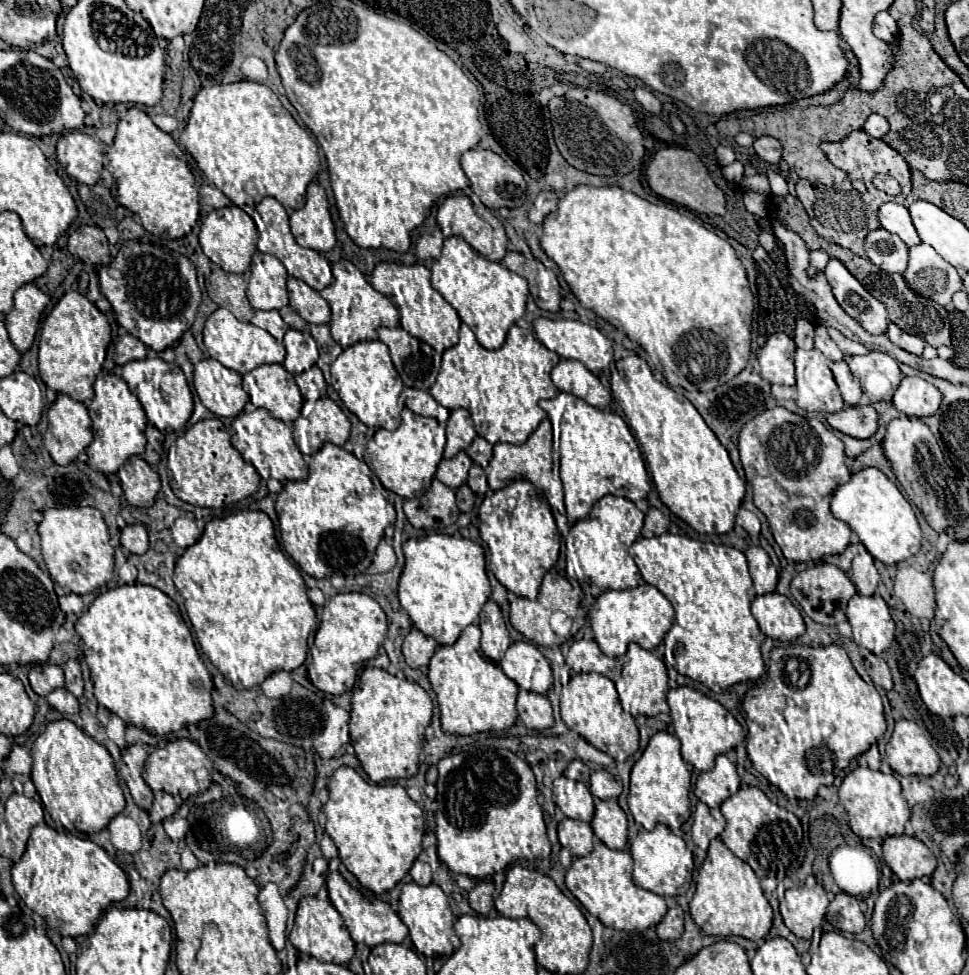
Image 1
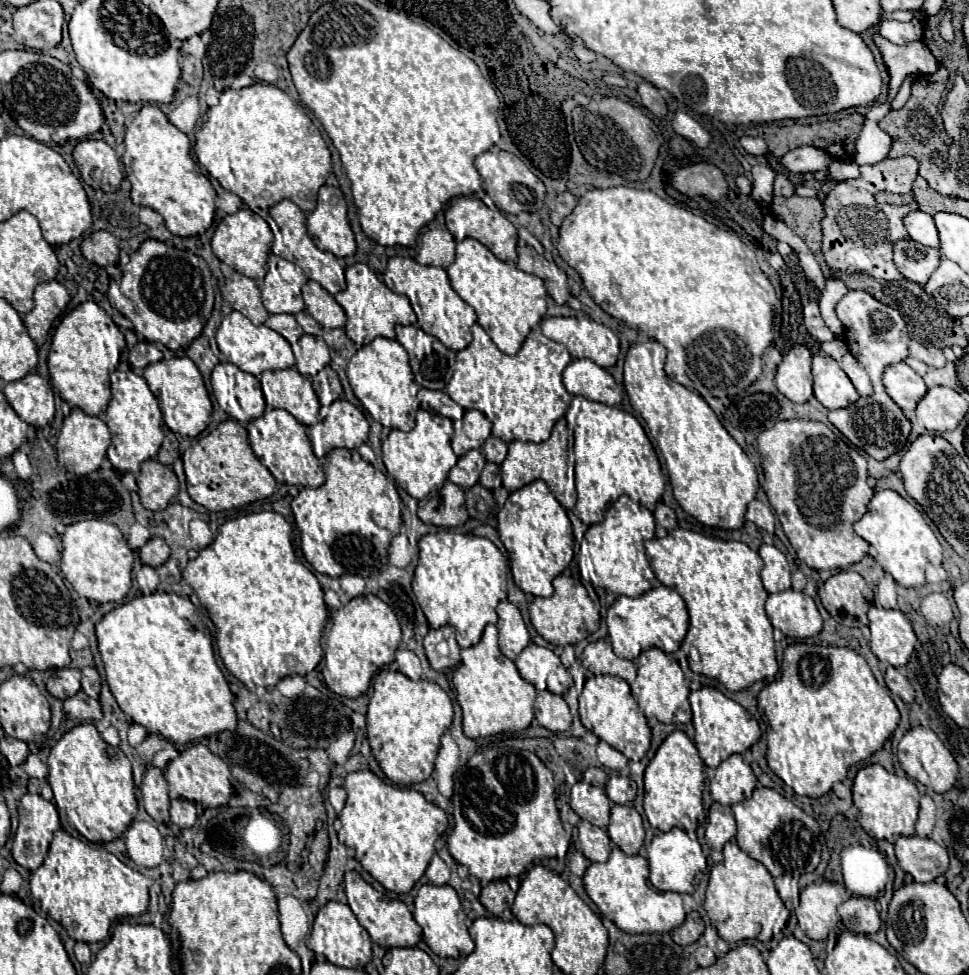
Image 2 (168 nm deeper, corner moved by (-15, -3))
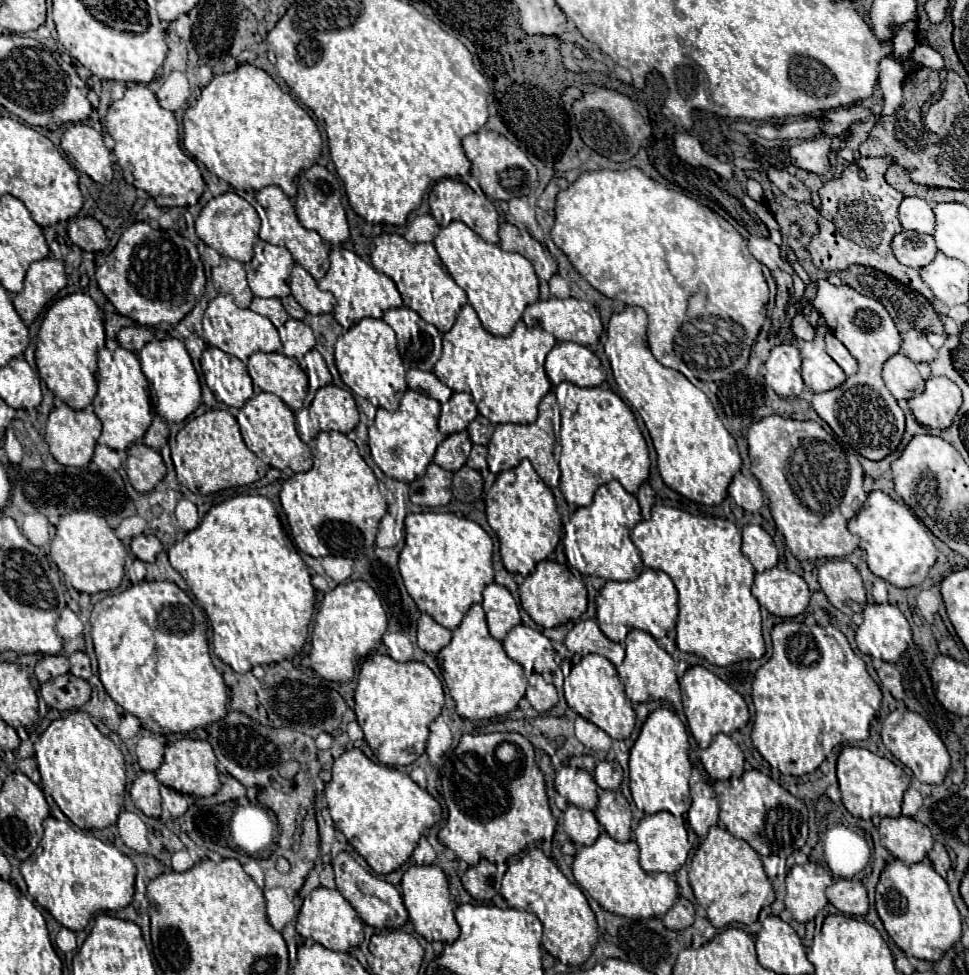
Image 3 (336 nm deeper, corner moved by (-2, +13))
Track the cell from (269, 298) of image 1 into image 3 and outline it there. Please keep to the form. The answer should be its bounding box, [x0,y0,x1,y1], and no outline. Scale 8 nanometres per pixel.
[247,240,295,298]

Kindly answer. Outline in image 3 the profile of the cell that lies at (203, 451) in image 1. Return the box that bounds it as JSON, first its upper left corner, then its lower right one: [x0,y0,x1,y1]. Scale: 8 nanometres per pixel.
[171,410,267,496]

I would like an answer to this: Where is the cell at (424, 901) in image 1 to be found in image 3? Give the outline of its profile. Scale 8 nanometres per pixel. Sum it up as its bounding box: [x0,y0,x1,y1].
[401,864,459,944]

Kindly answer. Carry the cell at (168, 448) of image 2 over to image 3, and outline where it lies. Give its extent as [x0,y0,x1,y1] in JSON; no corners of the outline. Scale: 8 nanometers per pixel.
[143,414,169,450]

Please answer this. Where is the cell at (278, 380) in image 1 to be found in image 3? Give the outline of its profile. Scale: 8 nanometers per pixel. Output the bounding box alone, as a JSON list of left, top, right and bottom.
[247,352,309,410]

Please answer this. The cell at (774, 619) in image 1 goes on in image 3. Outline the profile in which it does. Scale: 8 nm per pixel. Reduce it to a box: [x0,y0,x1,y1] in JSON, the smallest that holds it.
[753,568,809,618]

